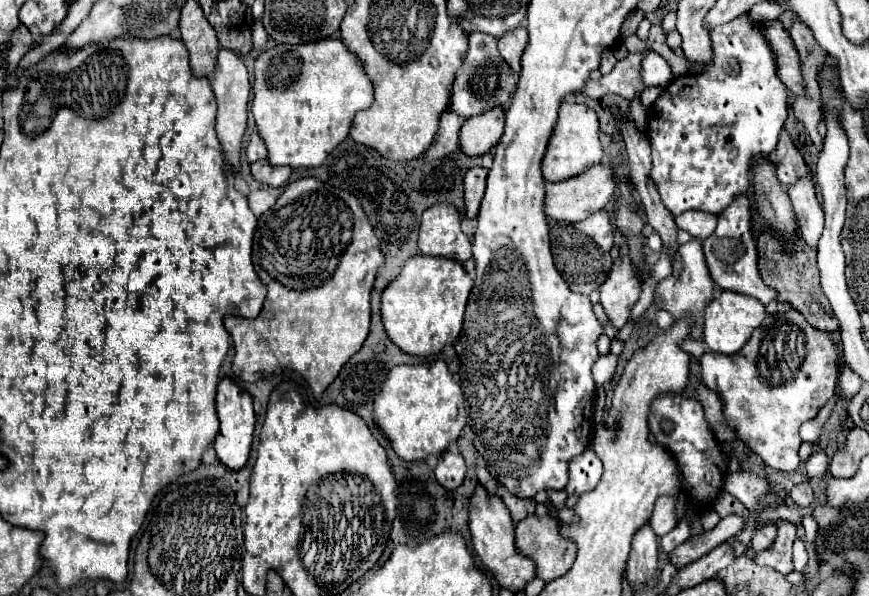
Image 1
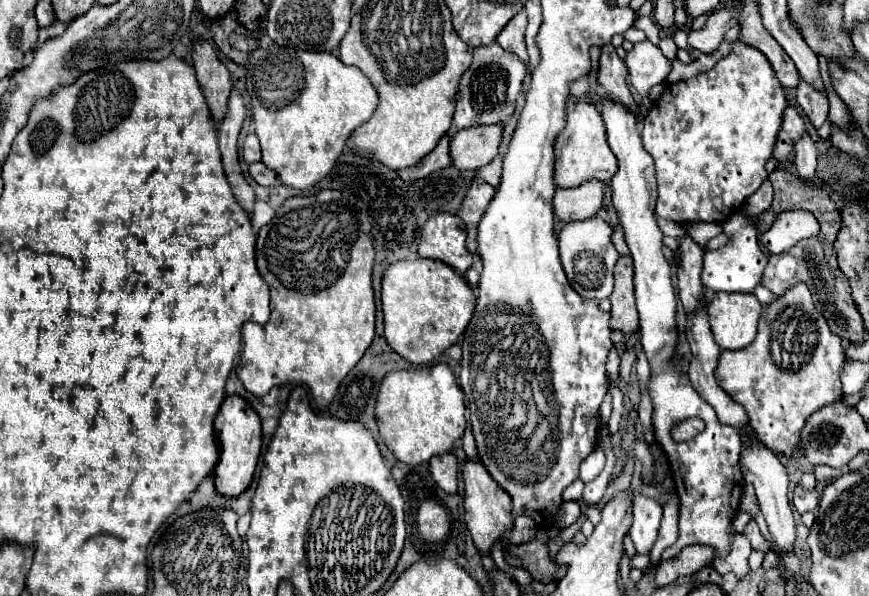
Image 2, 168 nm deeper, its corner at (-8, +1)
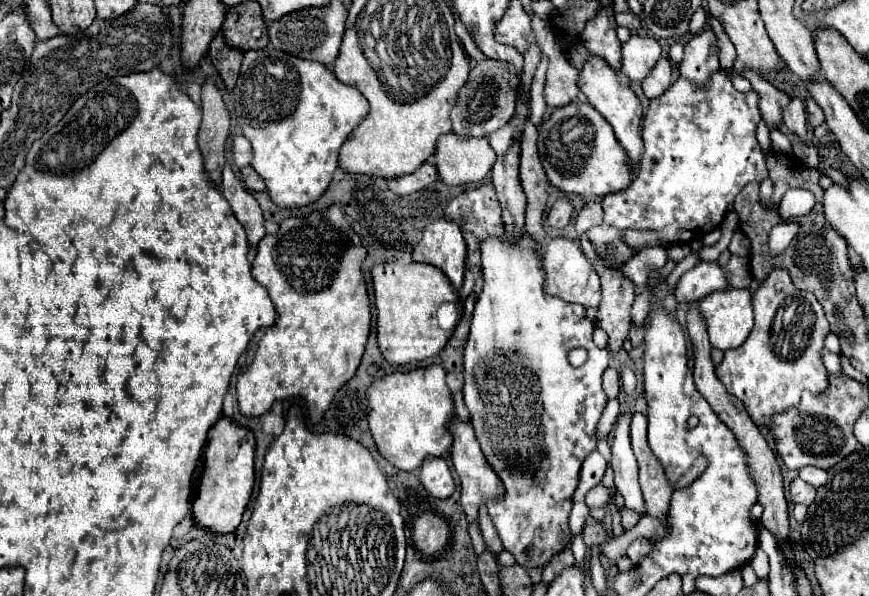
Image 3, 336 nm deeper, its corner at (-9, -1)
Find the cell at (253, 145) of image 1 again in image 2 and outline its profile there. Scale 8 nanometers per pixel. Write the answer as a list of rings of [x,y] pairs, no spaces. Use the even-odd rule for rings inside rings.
[[[255,133],[247,135],[247,139],[243,143],[243,159],[245,159],[245,163],[261,161],[261,147],[259,147],[259,139]]]

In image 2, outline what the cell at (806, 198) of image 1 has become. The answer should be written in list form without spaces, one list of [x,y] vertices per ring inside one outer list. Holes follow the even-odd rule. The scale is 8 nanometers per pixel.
[[[805,133],[801,137],[801,143],[797,143],[795,149],[795,173],[801,181],[811,183],[815,177],[815,165],[817,165],[817,153],[815,153],[815,145],[811,141],[811,137]]]

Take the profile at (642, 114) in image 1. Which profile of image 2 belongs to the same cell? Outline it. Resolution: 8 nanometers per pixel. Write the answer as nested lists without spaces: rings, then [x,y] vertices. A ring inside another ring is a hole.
[[[649,41],[635,43],[635,47],[627,53],[625,57],[631,85],[637,89],[637,93],[643,99],[643,105],[649,109],[653,105],[653,99],[649,97],[649,91],[665,83],[669,71],[671,71],[671,61],[661,53],[661,49]]]

